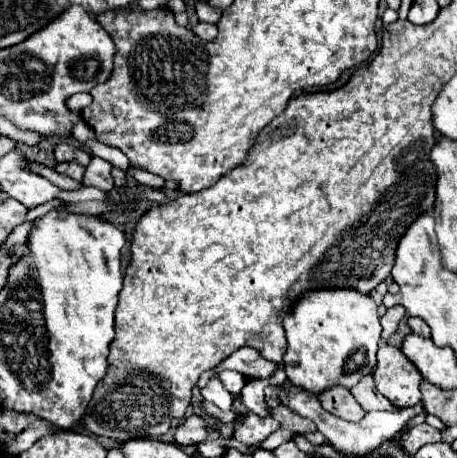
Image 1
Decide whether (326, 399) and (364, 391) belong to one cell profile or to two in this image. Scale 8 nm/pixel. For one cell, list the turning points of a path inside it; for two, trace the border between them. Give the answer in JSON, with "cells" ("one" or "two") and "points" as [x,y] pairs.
{"cells":"two","points":[[350,389],[351,394],[353,394],[355,400],[357,400],[357,402],[361,405],[361,408],[366,413]]}

